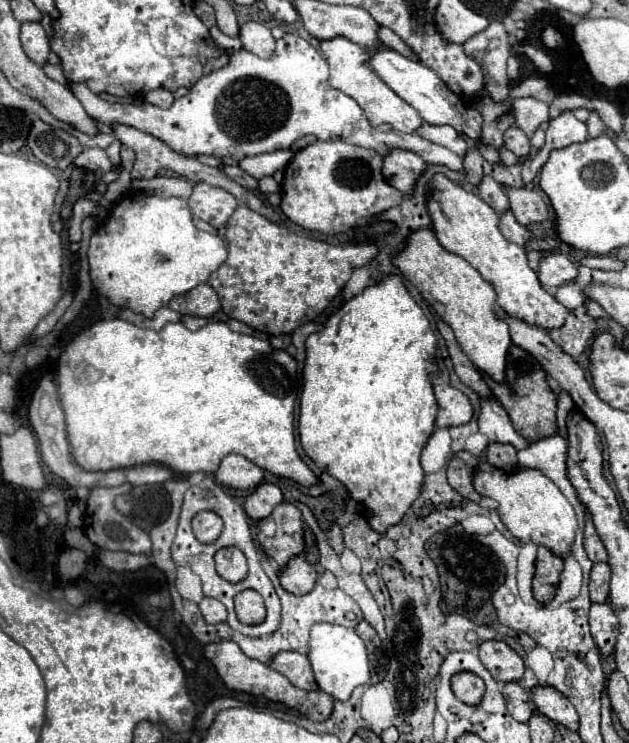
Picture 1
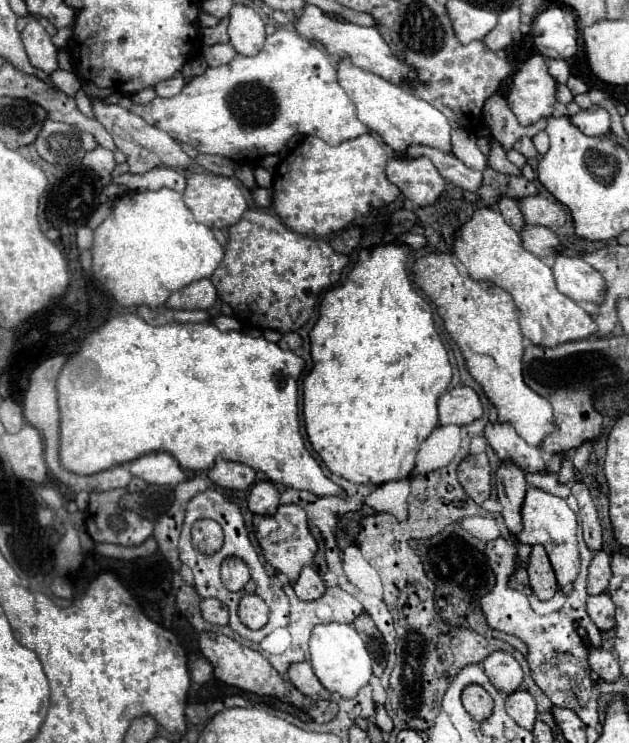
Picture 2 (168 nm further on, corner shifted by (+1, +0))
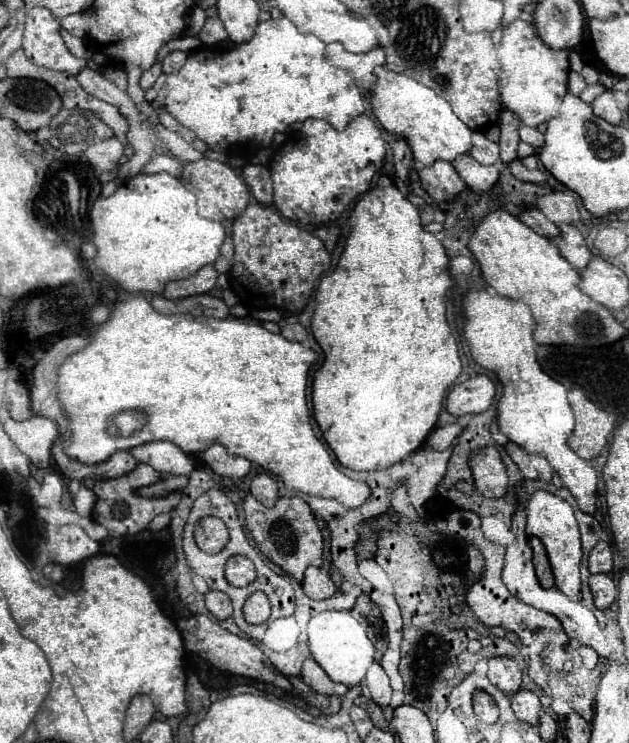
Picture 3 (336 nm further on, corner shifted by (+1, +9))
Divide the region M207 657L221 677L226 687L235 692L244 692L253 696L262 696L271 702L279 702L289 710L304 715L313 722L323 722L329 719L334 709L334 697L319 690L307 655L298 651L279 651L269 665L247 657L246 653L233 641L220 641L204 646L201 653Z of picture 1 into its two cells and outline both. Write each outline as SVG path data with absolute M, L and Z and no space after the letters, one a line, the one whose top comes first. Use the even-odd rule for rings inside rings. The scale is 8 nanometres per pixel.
M220 641L204 646L201 655L203 659L205 657L209 659L210 662L207 663L214 667L216 673L230 690L241 691L256 697L262 696L271 702L282 703L289 710L304 715L313 722L326 721L334 709L334 697L321 690L298 689L279 671L271 669L269 665L265 665L263 662L247 657L247 654L243 653L239 645L233 641Z
M279 651L269 663L269 667L285 675L298 689L319 690L311 671L307 655L298 651Z

